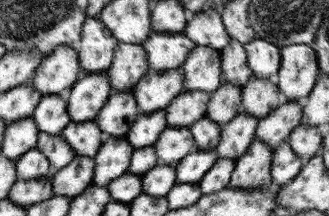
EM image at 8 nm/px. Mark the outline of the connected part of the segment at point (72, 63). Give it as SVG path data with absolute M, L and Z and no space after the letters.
M57 45L41 59L29 83L41 96L58 95L63 89L69 89L80 74L74 45Z

